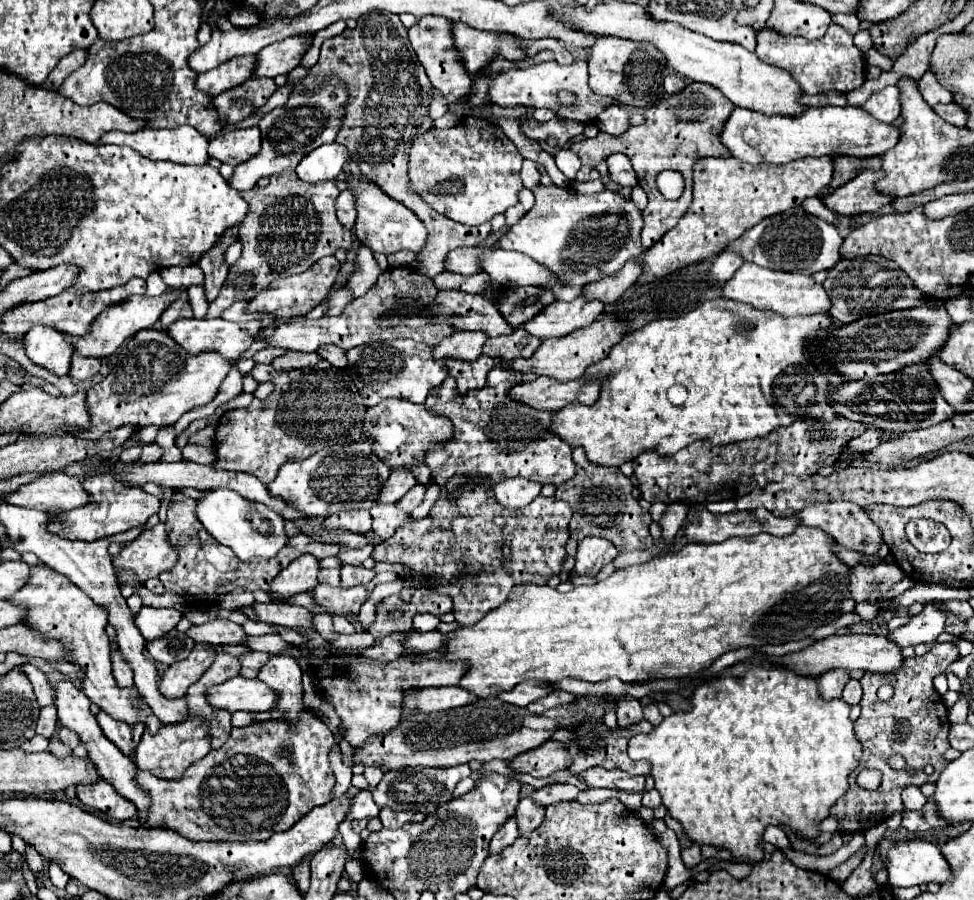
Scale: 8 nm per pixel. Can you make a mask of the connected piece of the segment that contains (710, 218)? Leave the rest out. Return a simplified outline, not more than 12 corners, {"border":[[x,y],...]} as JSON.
{"border":[[830,157],[694,165],[686,215],[636,285],[718,255],[762,219],[822,195]]}

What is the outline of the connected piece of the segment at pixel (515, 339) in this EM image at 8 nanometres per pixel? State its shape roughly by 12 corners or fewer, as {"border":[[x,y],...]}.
{"border":[[522,327],[488,339],[482,353],[500,361],[528,359],[542,341]]}

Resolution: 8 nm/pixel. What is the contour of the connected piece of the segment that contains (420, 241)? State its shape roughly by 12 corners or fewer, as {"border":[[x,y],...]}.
{"border":[[348,175],[354,233],[384,255],[418,253],[428,235],[410,209]]}

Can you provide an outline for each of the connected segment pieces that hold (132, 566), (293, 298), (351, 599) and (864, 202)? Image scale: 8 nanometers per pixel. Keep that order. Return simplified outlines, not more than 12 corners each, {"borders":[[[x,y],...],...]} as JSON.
{"borders":[[[164,523],[112,555],[114,571],[146,583],[178,561]],[[320,259],[270,283],[246,311],[306,317],[328,297],[340,263]],[[320,583],[312,597],[328,613],[356,623],[366,589]],[[862,171],[824,197],[840,215],[874,213],[892,203],[874,183],[882,171]]]}

